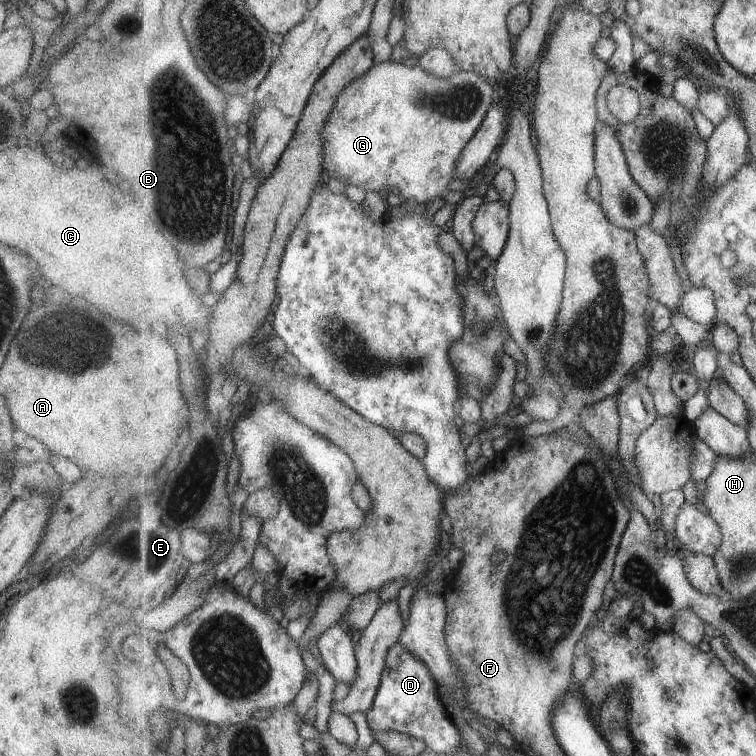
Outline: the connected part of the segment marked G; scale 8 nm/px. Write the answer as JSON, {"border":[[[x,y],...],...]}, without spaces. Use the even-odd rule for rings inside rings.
{"border":[[[389,60],[384,63],[374,64],[365,74],[362,74],[358,79],[353,80],[349,86],[346,86],[342,94],[334,102],[330,115],[326,120],[326,125],[322,130],[325,171],[329,173],[329,176],[340,177],[346,185],[360,186],[365,192],[375,191],[381,194],[389,190],[389,188],[398,188],[400,191],[399,198],[403,202],[413,205],[426,205],[431,211],[436,207],[440,208],[443,206],[443,196],[447,192],[451,192],[447,186],[451,184],[451,180],[454,180],[454,171],[458,166],[462,152],[470,144],[470,140],[475,134],[478,133],[484,118],[497,101],[496,93],[492,81],[471,71],[456,70],[449,78],[445,78],[425,70],[419,62],[414,66],[407,66],[401,62],[391,62]]]}

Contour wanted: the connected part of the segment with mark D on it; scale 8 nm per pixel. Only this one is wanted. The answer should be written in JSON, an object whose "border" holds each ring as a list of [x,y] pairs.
{"border":[[[395,643],[388,652],[383,678],[377,691],[374,706],[366,712],[368,726],[375,733],[397,731],[422,738],[427,743],[427,751],[453,755],[465,749],[463,736],[449,716],[443,700],[441,686],[426,662],[416,657],[403,643]]]}

